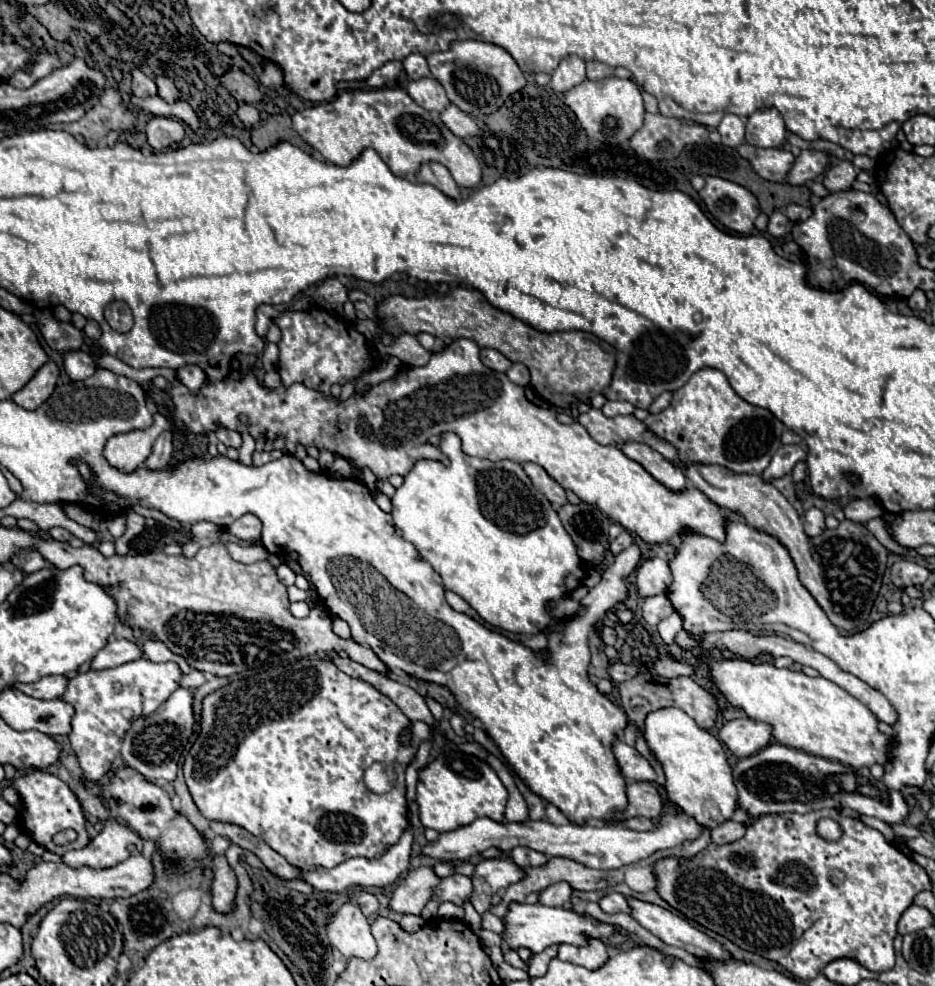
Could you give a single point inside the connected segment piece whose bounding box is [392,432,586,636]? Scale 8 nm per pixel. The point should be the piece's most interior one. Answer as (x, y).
(495, 540)

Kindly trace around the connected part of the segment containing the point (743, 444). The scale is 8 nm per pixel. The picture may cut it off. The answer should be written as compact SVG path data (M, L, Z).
M702 368L698 370L686 386L678 388L672 396L672 402L666 410L660 414L650 414L644 424L662 440L676 446L680 452L680 458L684 462L702 462L702 464L720 464L730 468L738 474L762 474L764 468L770 464L774 452L780 448L780 434L784 430L784 424L770 412L758 406L748 404L742 400L730 386L728 378L714 368Z

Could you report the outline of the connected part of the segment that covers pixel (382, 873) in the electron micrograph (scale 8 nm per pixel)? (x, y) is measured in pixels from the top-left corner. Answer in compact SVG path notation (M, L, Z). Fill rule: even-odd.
M410 826L408 830L402 834L400 842L394 844L386 854L382 854L380 858L350 858L338 866L334 866L332 870L326 870L326 868L318 868L316 872L304 872L304 878L308 884L312 884L316 890L322 890L322 892L344 892L346 888L354 888L354 886L388 886L388 884L394 884L400 874L404 870L408 870L410 866L410 850L412 846L412 832L410 832Z

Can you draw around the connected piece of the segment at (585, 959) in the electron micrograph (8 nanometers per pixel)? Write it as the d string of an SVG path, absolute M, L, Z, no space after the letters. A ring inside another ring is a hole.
M590 940L588 946L580 948L580 946L570 946L570 944L562 944L558 948L558 958L562 962L570 962L570 964L578 964L584 966L588 970L598 970L600 966L604 966L610 958L608 948L604 942L600 940Z

